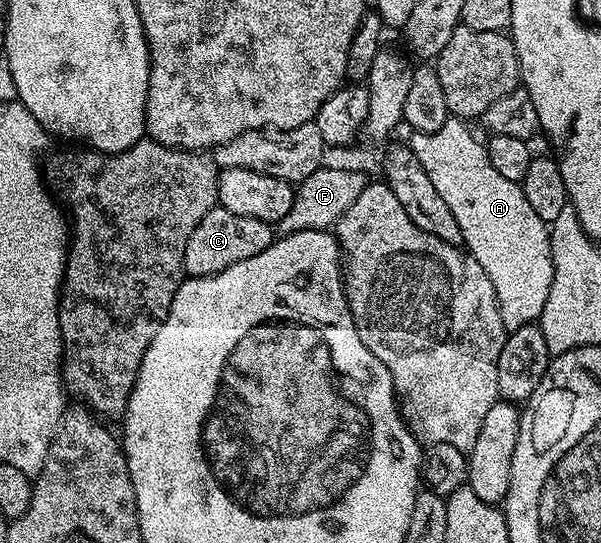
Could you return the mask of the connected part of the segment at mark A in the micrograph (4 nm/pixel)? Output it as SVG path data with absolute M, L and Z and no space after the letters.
M454 116L448 117L441 128L428 134L412 133L409 139L411 151L421 160L421 168L425 168L429 180L433 180L433 188L441 192L441 200L449 204L449 212L457 216L457 224L461 224L463 246L471 254L481 268L485 268L485 276L493 284L493 292L497 292L497 304L501 312L503 327L508 332L538 323L541 312L545 308L545 299L549 296L549 284L553 284L553 256L551 255L551 232L548 223L533 212L529 200L525 200L525 192L520 183L505 180L493 164L489 164L486 145L471 135L466 121Z

